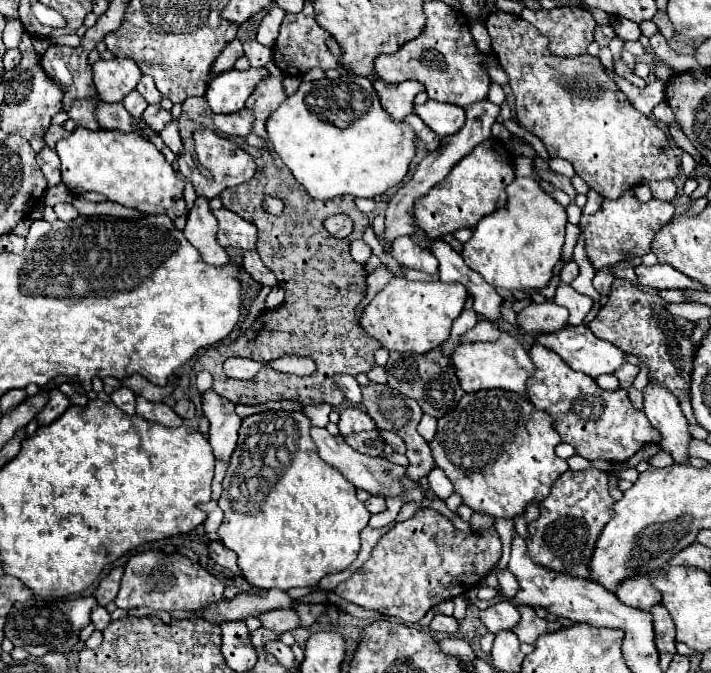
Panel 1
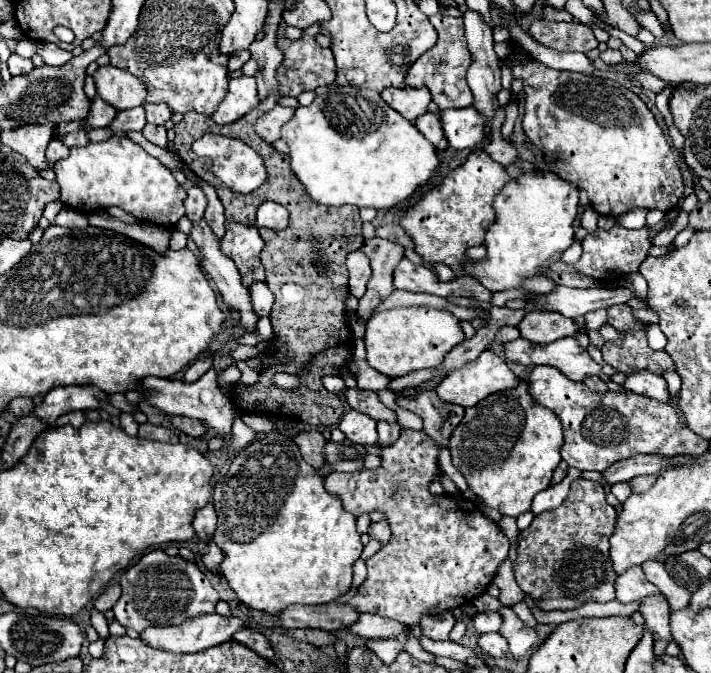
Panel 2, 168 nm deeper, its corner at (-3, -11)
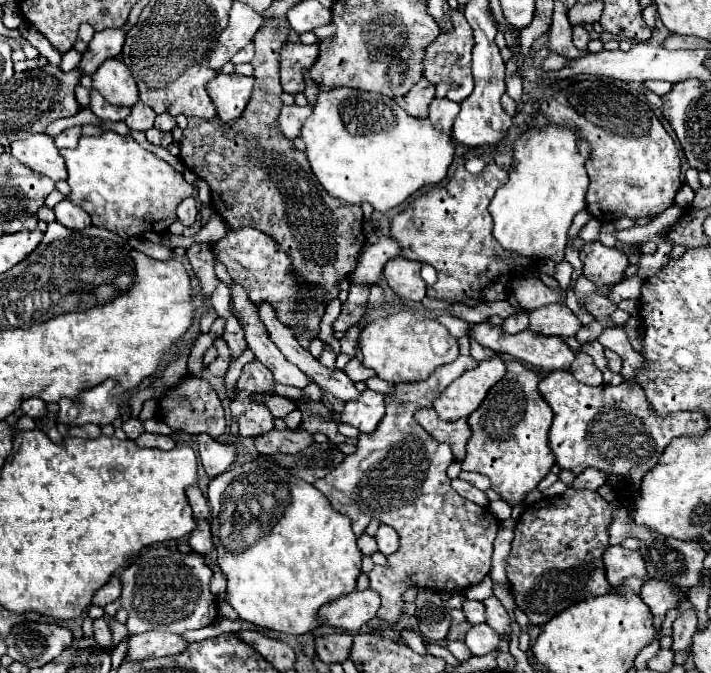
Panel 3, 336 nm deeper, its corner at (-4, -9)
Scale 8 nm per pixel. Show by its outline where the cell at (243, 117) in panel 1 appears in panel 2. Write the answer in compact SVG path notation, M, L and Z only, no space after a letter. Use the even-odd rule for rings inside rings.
M276 105L274 109L270 109L268 113L264 113L262 117L256 119L254 123L254 131L256 135L260 135L266 143L274 143L280 137L280 127L294 115L292 109Z

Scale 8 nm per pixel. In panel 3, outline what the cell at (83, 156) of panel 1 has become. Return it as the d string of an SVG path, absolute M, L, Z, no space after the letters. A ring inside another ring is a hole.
M105 131L93 137L81 137L75 149L61 149L69 171L69 201L85 209L93 225L105 227L119 237L141 237L145 231L163 234L175 217L177 205L193 195L193 185L183 179L169 163L145 151L133 137Z

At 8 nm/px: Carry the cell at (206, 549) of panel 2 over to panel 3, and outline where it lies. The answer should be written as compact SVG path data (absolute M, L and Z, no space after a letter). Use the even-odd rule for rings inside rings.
M205 519L197 521L197 527L195 527L195 531L191 533L191 537L189 537L189 545L191 545L191 549L197 551L197 553L203 553L203 555L209 555L209 553L211 553L213 543L211 543L209 521L205 521Z

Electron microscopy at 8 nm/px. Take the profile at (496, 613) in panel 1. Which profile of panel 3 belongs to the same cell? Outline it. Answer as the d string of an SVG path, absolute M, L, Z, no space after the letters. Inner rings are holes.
M465 599L463 601L463 613L467 617L467 621L471 625L477 625L477 623L483 623L485 621L485 607L481 601L469 601Z

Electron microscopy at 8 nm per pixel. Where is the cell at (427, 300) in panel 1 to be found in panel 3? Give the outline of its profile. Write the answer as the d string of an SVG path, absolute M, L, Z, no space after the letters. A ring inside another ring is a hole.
M401 311L367 323L359 335L363 363L389 383L425 381L439 365L451 363L459 357L457 339L435 319L425 319L419 313Z

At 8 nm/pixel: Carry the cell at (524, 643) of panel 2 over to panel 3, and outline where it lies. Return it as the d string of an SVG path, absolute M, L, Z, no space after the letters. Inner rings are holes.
M487 597L485 601L483 601L483 605L485 605L485 619L487 619L487 623L499 633L499 635L503 635L503 633L511 633L511 625L509 625L509 615L507 615L507 611L503 609L503 605L501 605L501 601L497 599L497 597Z

